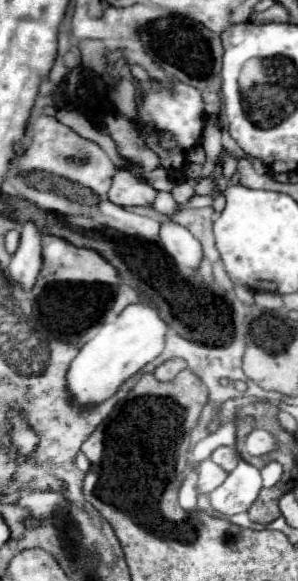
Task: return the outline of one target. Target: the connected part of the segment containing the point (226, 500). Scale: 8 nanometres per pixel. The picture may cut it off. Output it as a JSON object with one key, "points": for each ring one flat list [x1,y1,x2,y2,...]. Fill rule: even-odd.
{"points":[[240,460,234,472,228,474,224,484,210,492,210,506,224,516,246,512,256,500,262,488,260,470,252,464]]}

